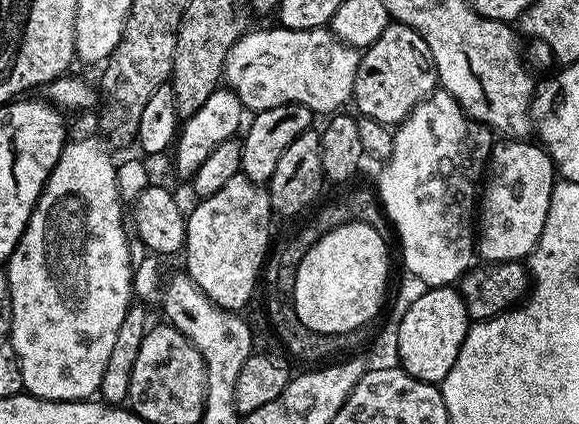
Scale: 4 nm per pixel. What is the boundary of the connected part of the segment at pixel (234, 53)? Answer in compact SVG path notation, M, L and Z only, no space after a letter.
M328 28L319 29L257 29L244 33L231 47L225 60L223 81L241 101L246 110L260 111L280 105L302 105L315 115L333 115L345 104L350 104L355 75L361 62L361 53L344 45Z

